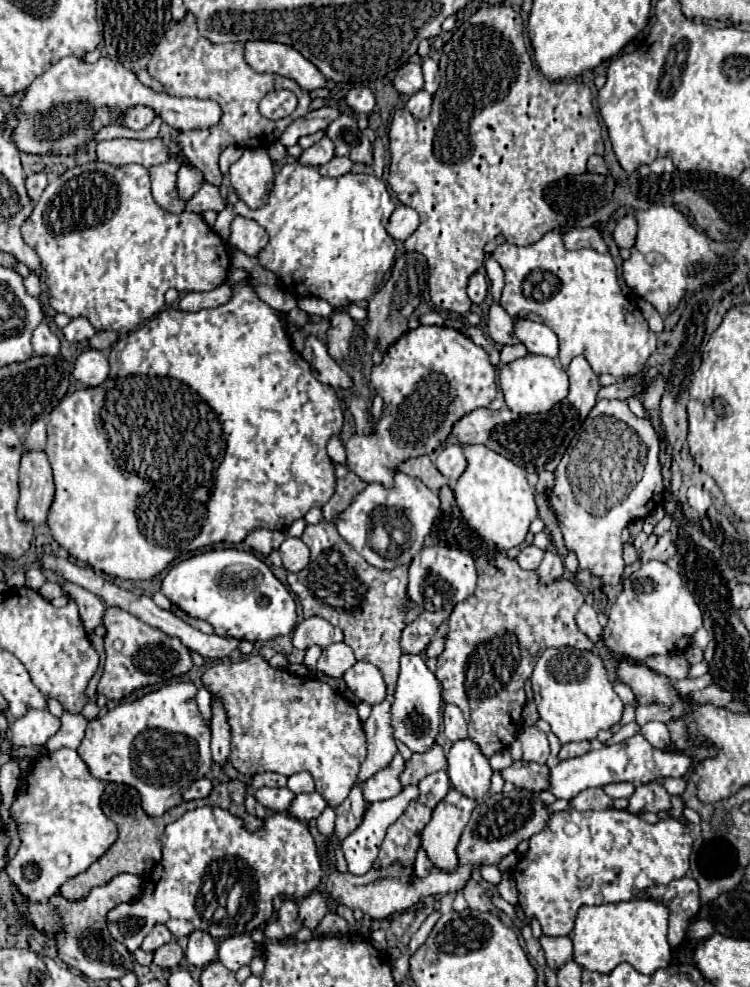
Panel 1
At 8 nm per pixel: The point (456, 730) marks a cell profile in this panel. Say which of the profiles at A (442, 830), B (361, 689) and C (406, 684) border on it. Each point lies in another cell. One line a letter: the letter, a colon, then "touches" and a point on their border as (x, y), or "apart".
A: apart
B: apart
C: touches (441, 714)

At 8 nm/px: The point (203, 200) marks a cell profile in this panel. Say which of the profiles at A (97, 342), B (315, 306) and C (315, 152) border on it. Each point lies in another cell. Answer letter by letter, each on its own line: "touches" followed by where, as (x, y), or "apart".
A: apart
B: apart
C: apart

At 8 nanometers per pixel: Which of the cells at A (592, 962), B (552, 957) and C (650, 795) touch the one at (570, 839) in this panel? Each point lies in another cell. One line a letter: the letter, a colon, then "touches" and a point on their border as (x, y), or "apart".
A: touches (600, 904)
B: touches (556, 935)
C: touches (631, 812)

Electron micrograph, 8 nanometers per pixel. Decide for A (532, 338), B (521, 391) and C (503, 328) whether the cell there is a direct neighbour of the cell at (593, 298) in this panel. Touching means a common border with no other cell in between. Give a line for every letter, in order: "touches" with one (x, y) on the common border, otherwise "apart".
A: touches (545, 325)
B: touches (560, 363)
C: touches (507, 312)

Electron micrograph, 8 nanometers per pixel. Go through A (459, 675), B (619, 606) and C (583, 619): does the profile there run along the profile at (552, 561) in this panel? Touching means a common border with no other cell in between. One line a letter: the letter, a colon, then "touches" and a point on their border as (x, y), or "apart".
A: touches (545, 582)
B: apart
C: apart

